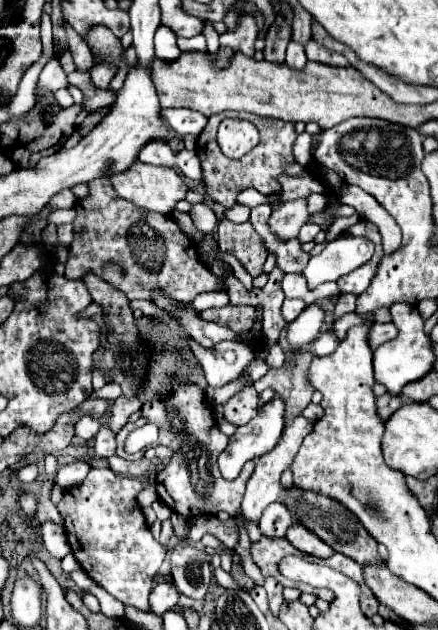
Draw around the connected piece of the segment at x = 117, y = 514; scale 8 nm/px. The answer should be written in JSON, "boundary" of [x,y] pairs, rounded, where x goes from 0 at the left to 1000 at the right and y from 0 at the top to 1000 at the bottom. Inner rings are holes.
{"boundary":[[[208,743],[189,768],[144,781],[130,810],[144,822],[158,867],[203,917],[285,962],[345,971],[340,943],[349,937],[349,917],[381,876],[354,860],[313,800],[313,784],[322,778],[326,762],[258,752],[249,743]]]}

